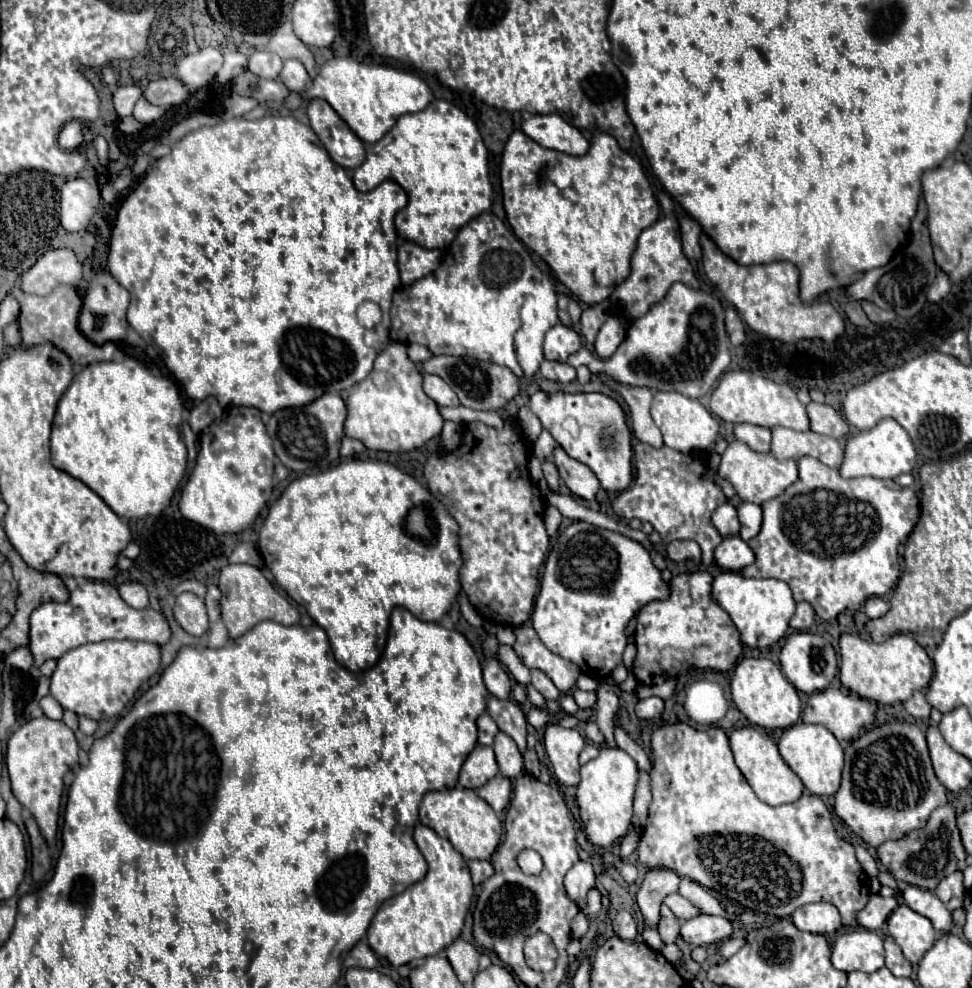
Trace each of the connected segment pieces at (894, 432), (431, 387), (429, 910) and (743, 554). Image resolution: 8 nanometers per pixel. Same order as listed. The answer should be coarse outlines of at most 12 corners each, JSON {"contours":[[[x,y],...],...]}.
{"contours":[[[894,419],[846,441],[840,475],[894,479],[916,449]],[[424,375],[422,389],[436,405],[460,405],[438,375]],[[418,823],[426,877],[368,927],[396,967],[458,939],[474,897],[468,863]],[[726,537],[714,551],[722,569],[740,571],[754,563],[746,541]]]}

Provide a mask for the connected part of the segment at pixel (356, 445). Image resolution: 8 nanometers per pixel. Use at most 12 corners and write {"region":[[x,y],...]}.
{"region":[[342,439],[340,455],[358,457],[366,451],[358,439]]}

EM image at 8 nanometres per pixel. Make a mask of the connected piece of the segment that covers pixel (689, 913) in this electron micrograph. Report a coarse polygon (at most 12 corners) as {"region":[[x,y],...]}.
{"region":[[678,893],[664,903],[680,921],[700,915],[700,909]]}

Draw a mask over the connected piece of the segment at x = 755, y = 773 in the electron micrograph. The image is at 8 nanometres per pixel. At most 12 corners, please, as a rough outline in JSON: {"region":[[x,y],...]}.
{"region":[[760,727],[730,733],[738,769],[768,805],[804,785]]}

